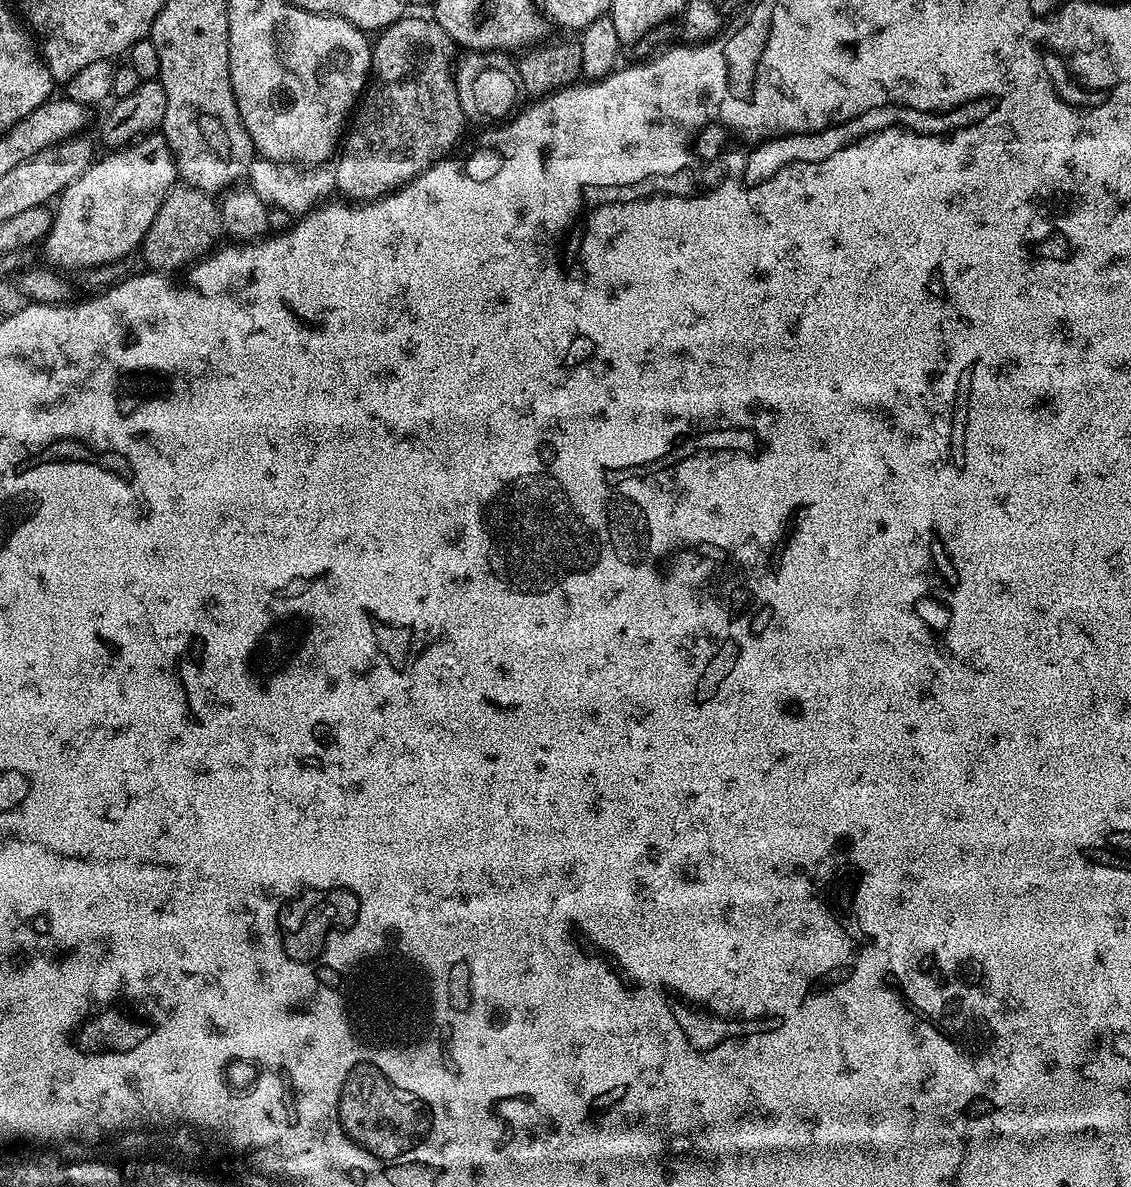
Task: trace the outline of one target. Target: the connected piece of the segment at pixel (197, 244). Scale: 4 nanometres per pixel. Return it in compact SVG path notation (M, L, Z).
M187 186L173 187L162 202L162 206L158 210L158 218L154 218L154 222L150 226L142 245L144 260L148 263L145 265L149 269L168 270L164 268L172 268L175 264L182 263L183 260L188 260L187 262L199 261L201 258L207 257L221 243L221 241L219 242L220 236L225 235L224 217L220 214L220 204L212 200L215 199L209 193L200 192L196 188Z

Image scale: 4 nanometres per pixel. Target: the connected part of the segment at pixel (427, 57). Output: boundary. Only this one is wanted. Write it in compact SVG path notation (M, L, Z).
M406 14L398 22L394 22L390 27L379 33L372 44L372 71L370 73L370 83L367 85L366 91L363 93L362 99L359 101L358 107L355 109L354 115L347 125L346 135L343 137L342 147L339 149L338 159L334 164L336 192L339 193L339 195L344 195L341 197L347 198L349 201L367 202L370 200L379 200L381 196L387 196L403 188L404 185L410 183L415 176L422 175L427 168L437 164L439 160L445 159L445 157L451 153L448 151L459 142L460 135L463 134L464 128L466 129L464 111L458 102L456 78L452 69L454 64L454 56L452 60L452 51L454 51L453 42L446 34L446 30L442 30L442 26L436 24L435 19L427 19L428 20L423 20L420 16Z

